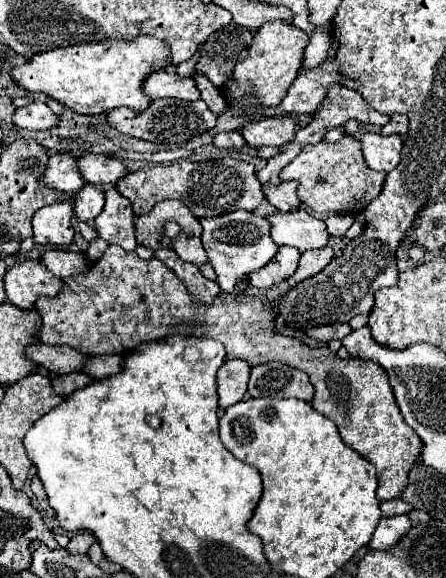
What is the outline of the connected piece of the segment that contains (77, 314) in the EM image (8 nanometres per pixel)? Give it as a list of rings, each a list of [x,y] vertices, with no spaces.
[[[109,245],[109,247],[107,247],[107,251],[103,253],[101,261],[91,265],[91,271],[87,271],[87,273],[83,273],[83,275],[73,275],[71,279],[63,279],[63,281],[65,281],[65,287],[63,287],[63,291],[61,291],[59,295],[55,295],[55,297],[41,297],[41,299],[37,301],[37,305],[35,305],[35,309],[37,309],[37,311],[39,311],[39,315],[43,317],[43,327],[41,327],[41,331],[39,331],[39,339],[41,339],[45,345],[69,345],[69,347],[73,347],[73,349],[77,349],[77,351],[83,351],[85,355],[111,355],[111,353],[115,353],[115,355],[123,355],[123,353],[133,351],[139,343],[145,343],[145,341],[157,341],[157,339],[169,337],[169,335],[211,337],[211,339],[217,339],[217,341],[221,341],[221,343],[225,345],[225,349],[227,349],[227,359],[247,359],[247,363],[249,363],[251,367],[261,365],[261,363],[273,363],[273,361],[283,361],[283,363],[287,363],[287,365],[291,365],[291,367],[299,367],[301,371],[305,371],[305,373],[311,377],[311,383],[313,383],[313,387],[315,387],[313,407],[315,407],[321,415],[325,415],[325,417],[329,417],[331,421],[335,421],[335,425],[337,425],[337,429],[339,429],[339,433],[341,433],[341,437],[343,437],[345,445],[349,445],[353,451],[357,451],[361,457],[365,457],[367,461],[371,461],[371,463],[377,467],[377,479],[379,479],[377,499],[379,499],[379,501],[399,499],[399,495],[401,495],[401,493],[403,493],[403,489],[407,487],[407,475],[409,475],[411,467],[415,465],[415,461],[417,461],[417,457],[419,457],[421,439],[419,439],[419,435],[417,435],[417,433],[415,433],[415,431],[413,431],[413,429],[403,421],[401,411],[399,411],[399,407],[397,407],[397,403],[395,403],[395,397],[393,397],[391,385],[389,385],[389,381],[387,381],[387,373],[385,373],[385,371],[383,371],[383,367],[379,367],[377,363],[363,361],[363,359],[339,359],[335,353],[331,353],[331,351],[329,351],[329,347],[307,347],[307,345],[299,343],[297,339],[283,337],[283,335],[275,333],[275,331],[273,331],[273,327],[275,327],[275,325],[273,325],[273,321],[275,321],[275,309],[273,309],[269,303],[267,303],[267,305],[263,305],[263,301],[261,301],[259,297],[251,297],[251,295],[245,295],[245,293],[231,293],[231,295],[221,293],[219,297],[215,297],[215,303],[213,303],[213,305],[209,305],[209,307],[199,305],[199,303],[195,303],[195,301],[191,299],[191,295],[187,293],[185,285],[177,279],[177,275],[175,275],[175,273],[171,273],[171,271],[169,271],[169,269],[167,269],[159,259],[155,259],[155,257],[153,257],[151,261],[145,261],[145,259],[141,259],[137,253],[129,253],[129,251],[121,249],[119,245]]]

